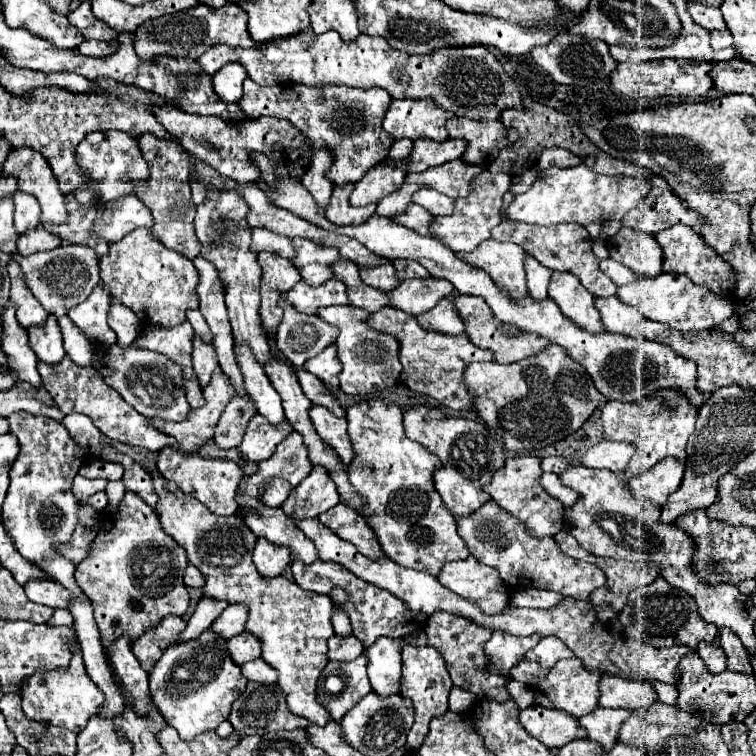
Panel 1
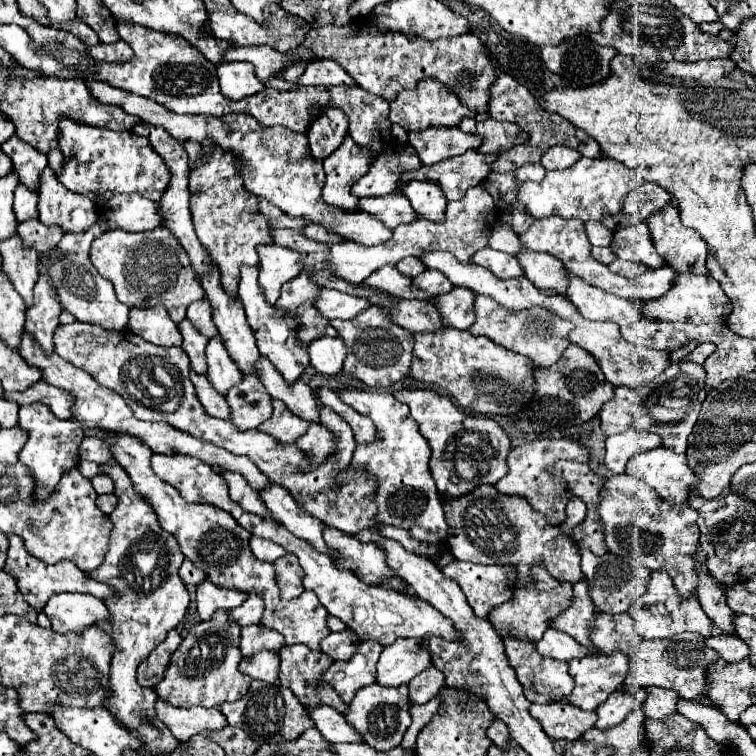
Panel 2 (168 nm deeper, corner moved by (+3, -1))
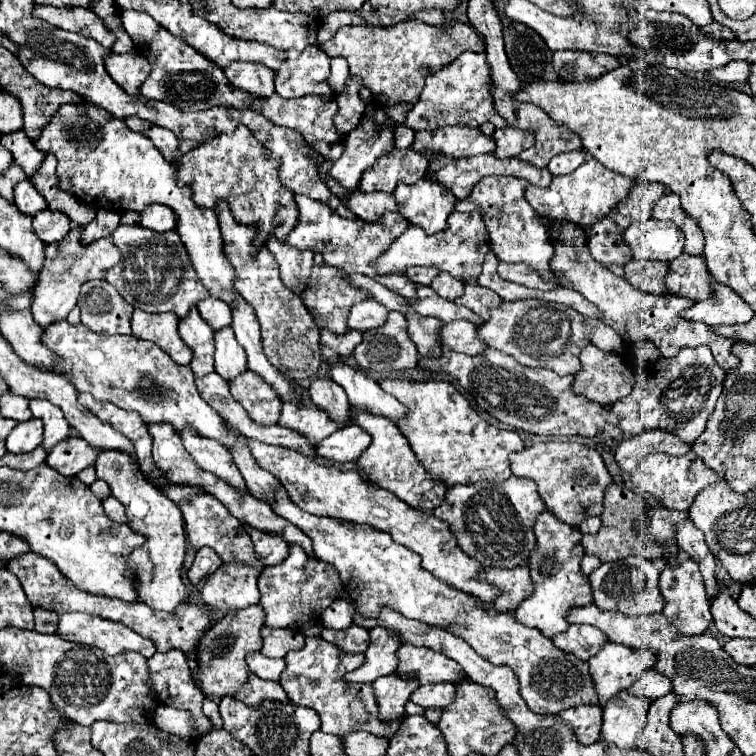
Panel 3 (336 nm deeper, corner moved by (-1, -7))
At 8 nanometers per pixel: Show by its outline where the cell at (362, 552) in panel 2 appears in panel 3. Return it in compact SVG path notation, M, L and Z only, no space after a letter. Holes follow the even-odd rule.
M284 488L278 492L278 500L274 500L272 508L312 538L314 556L332 564L340 572L344 588L358 604L362 616L370 618L378 616L382 608L394 608L406 618L446 628L448 632L464 638L488 662L492 662L494 656L498 666L506 664L514 670L520 680L520 696L536 714L558 714L578 704L598 704L588 662L562 652L536 628L518 624L510 612L486 612L486 608L478 604L478 598L464 594L462 590L456 590L426 572L418 554L402 544L396 544L388 532L380 532L366 524L352 524L304 512L290 500Z

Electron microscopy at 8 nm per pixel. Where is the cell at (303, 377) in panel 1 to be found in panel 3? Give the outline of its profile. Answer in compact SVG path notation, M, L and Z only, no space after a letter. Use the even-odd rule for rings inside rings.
M364 412L358 414L354 422L372 436L370 448L358 458L360 468L364 468L372 480L376 480L382 488L390 488L390 492L394 492L394 496L398 496L402 502L424 512L430 512L444 502L446 484L442 484L442 480L434 480L434 476L422 468L422 462L414 456L408 440L402 436L402 432L398 432L398 426L392 420Z

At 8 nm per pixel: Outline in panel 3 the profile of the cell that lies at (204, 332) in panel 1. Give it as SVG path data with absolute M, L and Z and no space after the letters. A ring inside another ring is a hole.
M208 296L206 300L200 300L198 302L198 312L214 330L230 326L230 322L232 322L230 308L226 308L226 304L222 304L222 300L214 300L214 296Z

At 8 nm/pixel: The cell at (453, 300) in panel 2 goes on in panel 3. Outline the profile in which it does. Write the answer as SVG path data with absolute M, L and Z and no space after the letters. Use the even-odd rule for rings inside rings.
M466 284L464 296L456 300L456 304L470 308L472 312L480 314L484 320L488 320L490 308L494 308L498 302L502 302L500 296L488 288L482 288L480 284Z

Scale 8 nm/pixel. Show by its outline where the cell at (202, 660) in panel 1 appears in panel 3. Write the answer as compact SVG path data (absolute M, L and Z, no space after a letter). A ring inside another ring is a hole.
M248 606L238 610L236 616L226 614L222 620L218 620L208 634L200 642L200 666L198 666L198 678L196 686L206 694L214 698L232 696L242 684L248 680L248 666L244 656L248 652L258 652L262 648L262 636L260 630L264 626L264 612L262 606Z

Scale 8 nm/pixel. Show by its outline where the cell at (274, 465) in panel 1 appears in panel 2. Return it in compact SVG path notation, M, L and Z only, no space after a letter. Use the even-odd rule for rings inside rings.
M312 424L310 430L302 434L302 438L296 438L294 444L306 454L308 466L304 470L312 470L314 466L322 464L334 450L334 436L322 424Z

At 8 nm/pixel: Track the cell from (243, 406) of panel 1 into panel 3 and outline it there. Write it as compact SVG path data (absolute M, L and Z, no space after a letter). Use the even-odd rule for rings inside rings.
M246 370L238 380L230 380L230 390L236 402L244 406L248 416L258 424L278 424L282 400L258 374Z

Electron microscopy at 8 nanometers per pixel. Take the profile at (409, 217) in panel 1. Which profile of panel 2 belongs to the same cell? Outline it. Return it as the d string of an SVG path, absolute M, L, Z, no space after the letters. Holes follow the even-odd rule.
M392 192L388 196L378 198L362 198L360 208L372 216L376 216L384 226L396 228L400 224L410 224L416 220L416 214L406 196L400 192Z

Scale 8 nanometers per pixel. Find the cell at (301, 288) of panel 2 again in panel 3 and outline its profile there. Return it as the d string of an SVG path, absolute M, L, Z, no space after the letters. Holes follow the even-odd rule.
M314 256L314 268L312 268L312 276L308 280L306 290L302 292L302 300L306 304L306 308L314 310L314 322L318 324L318 328L328 328L336 334L344 334L348 324L346 324L346 316L350 314L350 308L354 306L354 302L362 302L368 300L368 292L362 292L358 288L354 288L352 284L346 284L346 272L338 270L330 264L326 264L322 260L322 256Z

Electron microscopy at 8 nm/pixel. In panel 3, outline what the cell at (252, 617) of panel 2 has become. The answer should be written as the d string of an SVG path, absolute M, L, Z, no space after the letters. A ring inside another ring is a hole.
M290 544L290 554L282 564L266 566L258 578L258 588L262 594L260 606L266 612L266 626L270 628L292 628L294 624L310 622L336 600L334 588L342 588L340 576L332 564L310 560L298 544Z

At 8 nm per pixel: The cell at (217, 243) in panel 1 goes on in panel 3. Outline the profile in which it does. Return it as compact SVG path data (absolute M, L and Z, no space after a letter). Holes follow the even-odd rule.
M238 124L232 134L218 134L216 138L198 144L188 154L182 154L174 166L178 184L192 188L198 206L214 208L218 200L226 200L240 224L256 224L256 248L262 248L270 234L284 240L298 222L294 194L282 188L278 168L278 158L270 156L264 144L260 144L244 124Z

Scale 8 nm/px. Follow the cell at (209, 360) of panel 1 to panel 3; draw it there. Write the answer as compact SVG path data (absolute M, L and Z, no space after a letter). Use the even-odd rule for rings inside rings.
M196 308L188 312L178 324L180 338L192 348L194 358L190 368L196 376L206 376L214 372L214 330L202 320Z

